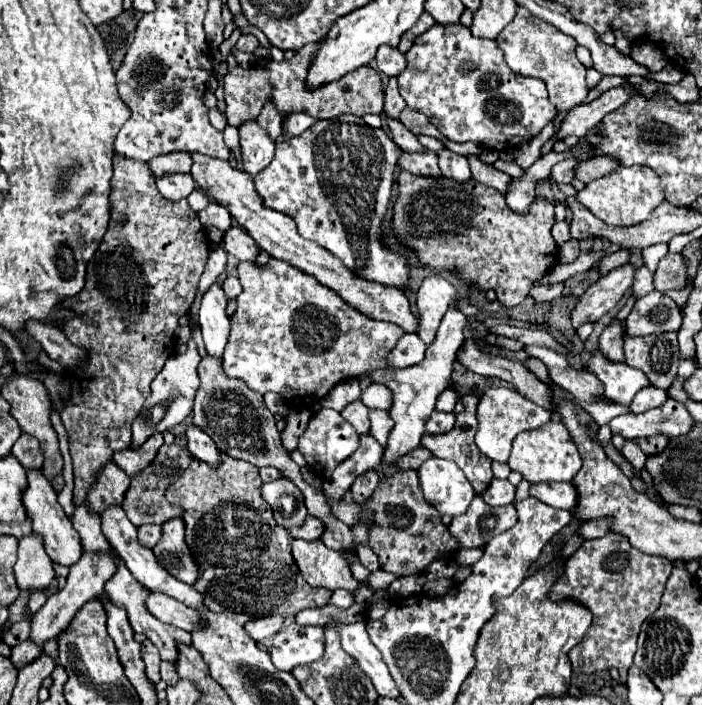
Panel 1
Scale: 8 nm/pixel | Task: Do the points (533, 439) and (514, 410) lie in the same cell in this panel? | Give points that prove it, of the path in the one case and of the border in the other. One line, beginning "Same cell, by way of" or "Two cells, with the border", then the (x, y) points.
Two cells, with the border (507, 462), (510, 459), (512, 444), (518, 434), (541, 428), (546, 422), (551, 421)

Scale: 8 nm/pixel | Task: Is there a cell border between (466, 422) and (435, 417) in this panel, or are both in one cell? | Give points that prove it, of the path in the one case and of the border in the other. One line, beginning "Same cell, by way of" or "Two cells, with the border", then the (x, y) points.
Two cells, with the border (425, 433), (431, 435), (447, 434), (455, 426), (456, 415)

